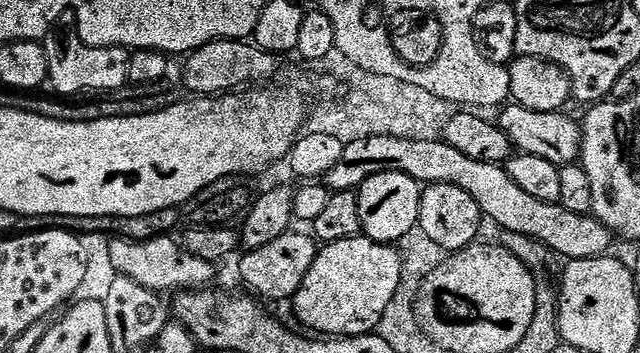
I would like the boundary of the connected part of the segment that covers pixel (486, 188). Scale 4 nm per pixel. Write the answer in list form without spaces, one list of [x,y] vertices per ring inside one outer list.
[[[372,136],[362,140],[346,143],[344,152],[334,169],[326,176],[326,186],[329,192],[356,191],[370,176],[387,171],[397,171],[406,173],[415,183],[427,185],[429,183],[441,183],[442,185],[458,185],[458,189],[466,189],[474,201],[478,201],[481,216],[493,219],[497,223],[500,231],[510,231],[522,233],[530,238],[534,238],[548,247],[549,252],[561,255],[561,260],[571,261],[574,259],[598,259],[609,254],[614,240],[614,232],[608,224],[597,219],[595,215],[589,213],[583,215],[577,211],[571,211],[560,206],[559,203],[547,203],[538,201],[538,197],[530,197],[508,175],[507,170],[499,163],[487,163],[486,161],[473,161],[471,157],[466,157],[466,153],[458,153],[454,145],[444,142],[443,138],[435,140],[406,140],[390,136]]]

